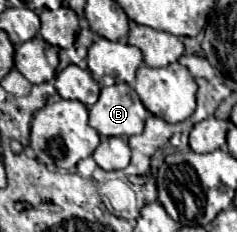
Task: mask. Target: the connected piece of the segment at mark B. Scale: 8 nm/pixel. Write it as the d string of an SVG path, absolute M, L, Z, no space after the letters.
M129 84L101 88L97 104L89 108L89 124L103 136L129 138L143 132L147 110Z

